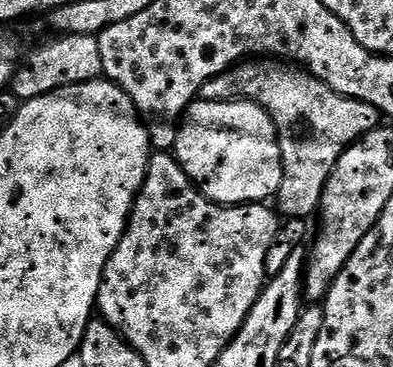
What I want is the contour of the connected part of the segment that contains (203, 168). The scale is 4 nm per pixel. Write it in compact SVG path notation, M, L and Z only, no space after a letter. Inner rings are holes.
M199 98L197 101L191 103L190 108L186 110L181 127L178 128L178 140L174 146L173 154L176 156L180 166L185 169L186 175L212 203L220 203L223 205L261 203L263 201L273 200L280 189L280 181L282 180L282 150L278 144L278 131L274 128L274 122L269 113L259 103L251 103L249 99L208 101L207 99Z

